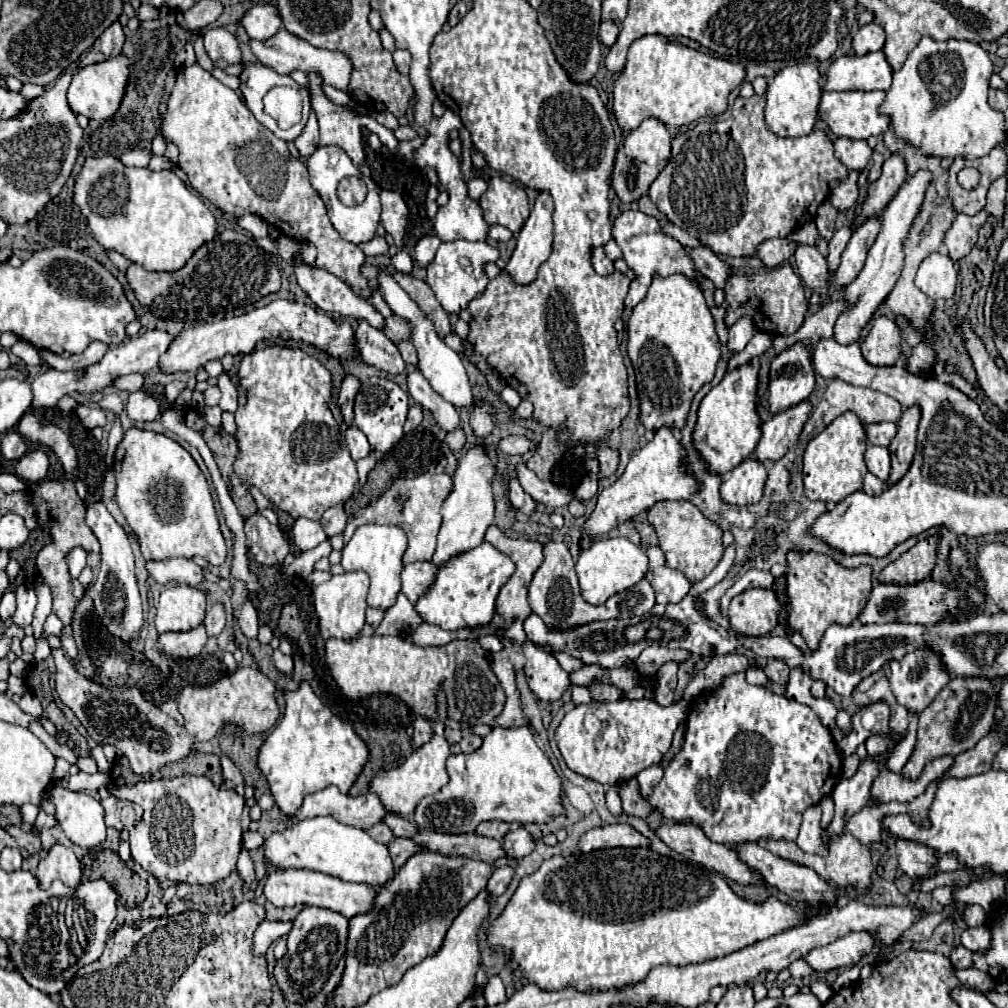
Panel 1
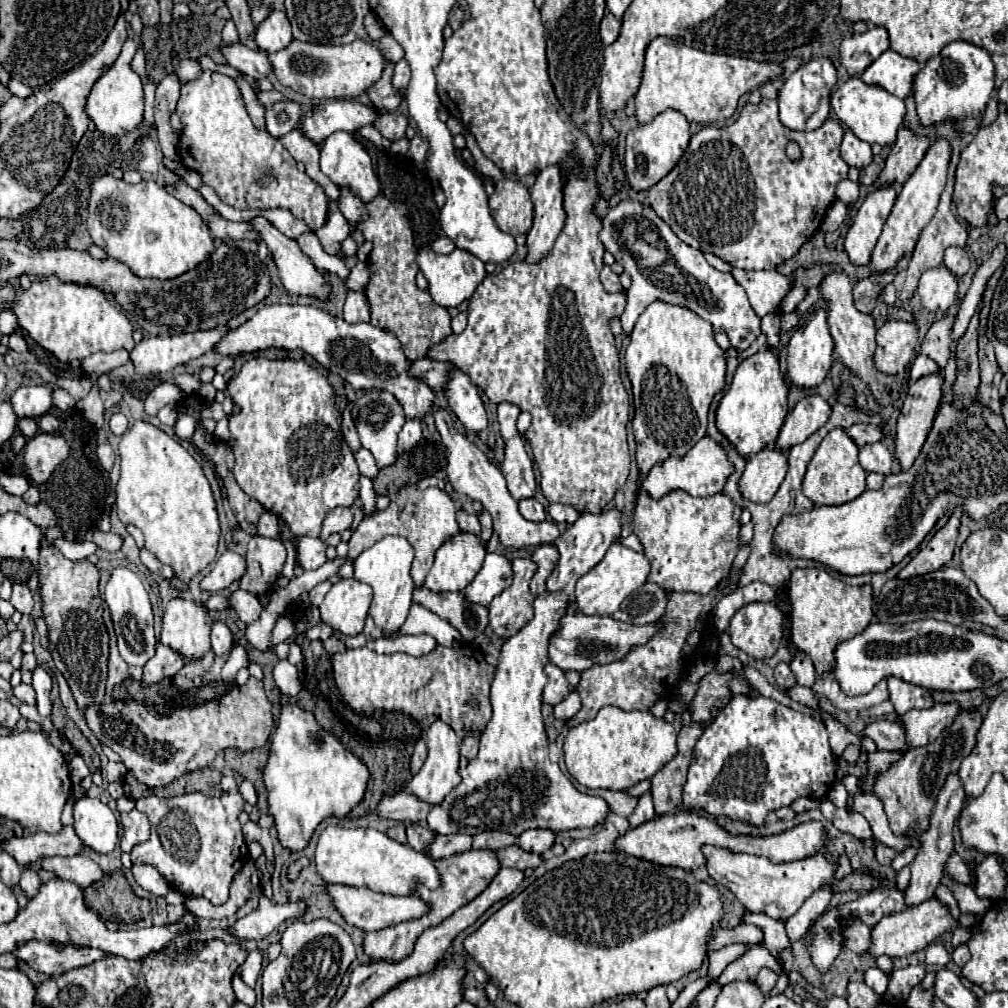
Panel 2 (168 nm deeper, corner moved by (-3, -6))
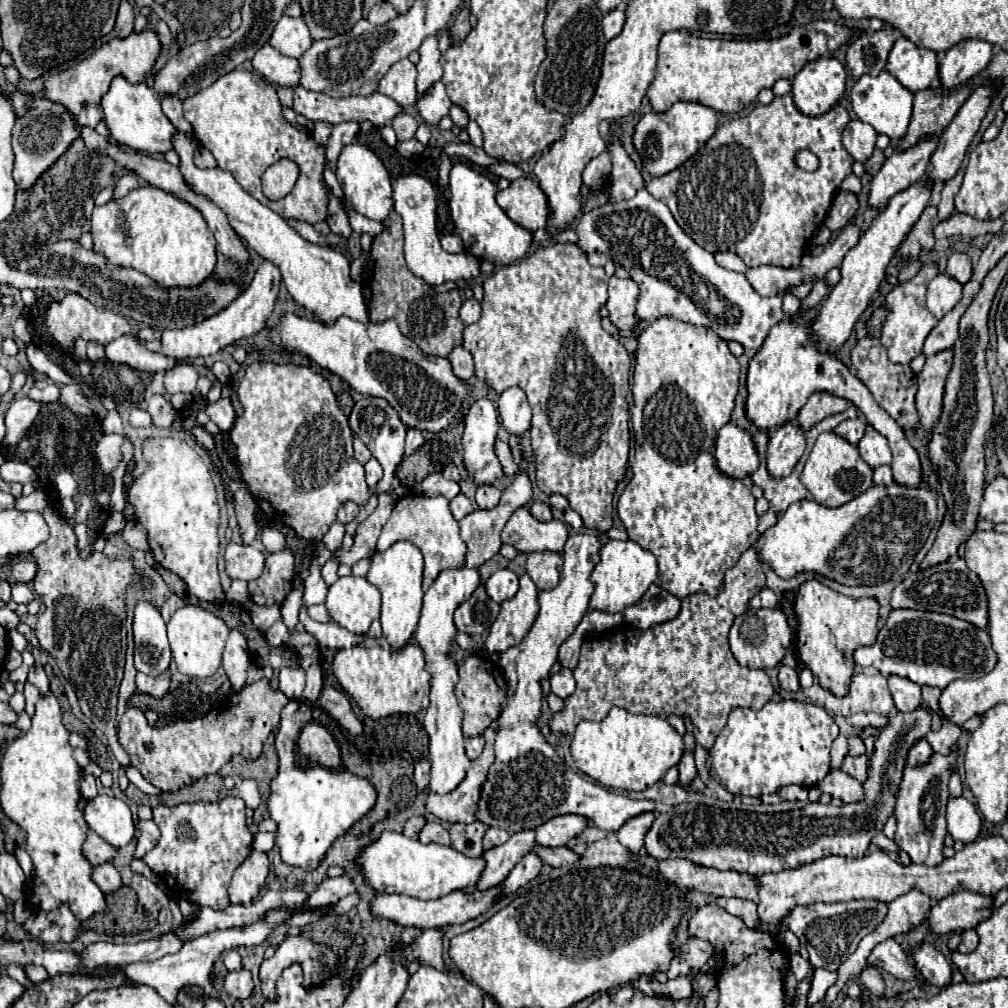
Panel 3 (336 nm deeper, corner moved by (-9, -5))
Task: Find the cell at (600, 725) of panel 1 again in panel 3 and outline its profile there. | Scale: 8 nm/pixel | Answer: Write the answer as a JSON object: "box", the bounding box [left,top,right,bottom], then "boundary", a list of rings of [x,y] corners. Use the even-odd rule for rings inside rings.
{"box":[571,707,683,791],"boundary":[[[613,707],[601,721],[581,721],[571,741],[575,765],[591,779],[605,787],[643,791],[663,779],[671,765],[683,755],[683,737],[657,715],[633,715],[621,707]]]}

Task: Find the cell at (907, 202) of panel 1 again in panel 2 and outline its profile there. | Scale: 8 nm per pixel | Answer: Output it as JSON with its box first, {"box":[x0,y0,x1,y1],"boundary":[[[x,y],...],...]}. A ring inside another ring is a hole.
{"box":[871,140,949,274],"boundary":[[[937,140],[929,146],[925,158],[917,166],[917,170],[911,174],[911,178],[901,186],[895,206],[883,226],[883,232],[875,244],[875,250],[871,254],[871,270],[885,274],[897,268],[899,260],[909,256],[915,250],[915,244],[923,232],[923,228],[931,222],[941,190],[945,188],[947,178],[947,164],[949,164],[949,144],[945,140]]]}

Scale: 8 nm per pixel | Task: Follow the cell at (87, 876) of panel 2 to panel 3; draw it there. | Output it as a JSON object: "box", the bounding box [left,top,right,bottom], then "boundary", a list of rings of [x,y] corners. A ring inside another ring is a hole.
{"box":[93,863,123,893],"boundary":[[[111,863],[93,867],[93,881],[103,889],[103,893],[113,893],[123,885],[121,875],[117,873],[117,869]]]}

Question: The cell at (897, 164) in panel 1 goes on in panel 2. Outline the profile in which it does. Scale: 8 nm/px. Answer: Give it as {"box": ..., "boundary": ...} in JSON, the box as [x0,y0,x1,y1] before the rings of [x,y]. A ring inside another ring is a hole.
{"box":[879,126,927,184],"boundary":[[[901,126],[897,132],[897,140],[885,160],[885,168],[879,174],[879,184],[905,184],[913,170],[919,166],[927,148],[927,138],[921,140],[905,126]]]}

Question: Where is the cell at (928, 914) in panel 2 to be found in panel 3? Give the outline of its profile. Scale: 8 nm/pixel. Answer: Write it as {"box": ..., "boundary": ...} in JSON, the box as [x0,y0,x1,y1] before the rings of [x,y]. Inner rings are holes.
{"box":[929,891,993,933],"boundary":[[[959,891],[945,897],[929,911],[929,927],[935,933],[975,929],[993,915],[993,897],[975,891]]]}

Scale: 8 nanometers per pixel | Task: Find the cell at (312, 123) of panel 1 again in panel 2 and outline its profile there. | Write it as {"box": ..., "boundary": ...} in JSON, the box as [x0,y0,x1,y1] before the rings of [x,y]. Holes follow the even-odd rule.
{"box":[301,98,377,144],"boundary":[[[337,98],[307,110],[301,124],[301,134],[313,144],[321,144],[329,134],[337,130],[353,134],[363,126],[373,124],[375,118],[377,112],[363,102]]]}

